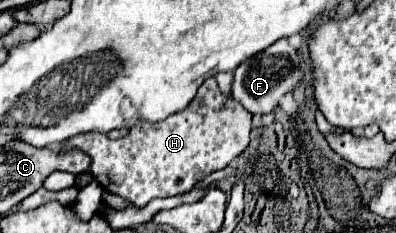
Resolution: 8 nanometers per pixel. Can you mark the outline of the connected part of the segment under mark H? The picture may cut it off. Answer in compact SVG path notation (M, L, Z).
M208 78L198 88L198 94L196 94L194 102L190 102L190 106L186 110L182 110L178 114L172 114L162 122L156 122L156 124L142 122L142 124L134 126L120 140L110 140L102 132L90 132L90 134L74 136L74 138L70 138L62 144L62 150L80 148L86 154L90 154L92 156L90 172L100 182L100 186L104 190L112 192L112 194L122 196L130 204L134 204L138 208L144 208L154 198L166 198L166 196L176 196L176 194L190 192L198 182L202 182L206 178L206 174L212 174L216 170L226 168L234 158L238 158L248 148L250 130L252 130L250 122L252 122L252 114L242 104L238 104L236 100L224 96L220 92L216 80Z

